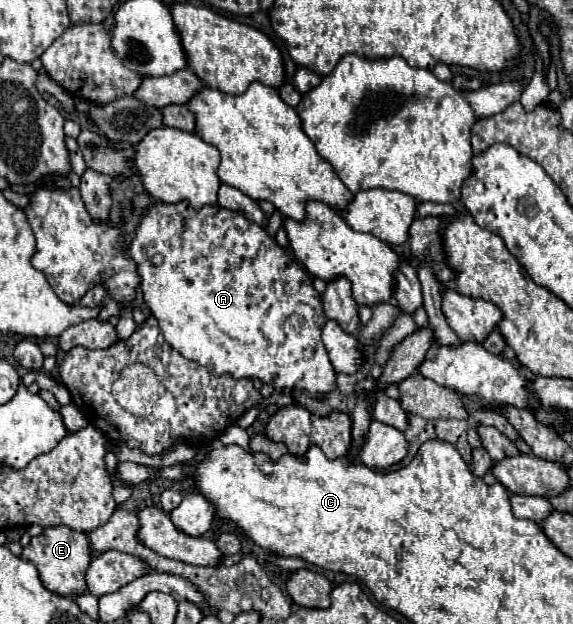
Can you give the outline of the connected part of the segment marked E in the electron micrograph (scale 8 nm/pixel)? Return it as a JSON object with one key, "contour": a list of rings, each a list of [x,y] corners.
{"contour":[[[64,525],[48,527],[48,529],[44,529],[42,535],[32,537],[30,545],[24,547],[22,559],[32,561],[38,567],[38,573],[40,573],[44,587],[52,593],[58,593],[64,597],[78,597],[88,591],[84,575],[86,575],[86,569],[92,561],[92,547],[90,547],[90,539],[86,533],[74,531]]]}

